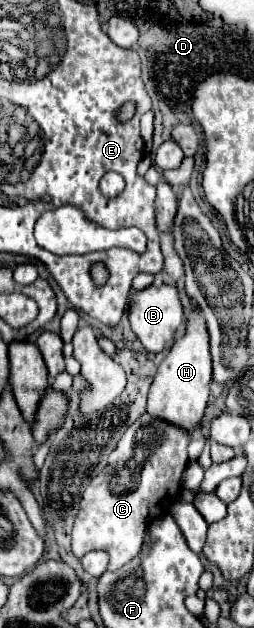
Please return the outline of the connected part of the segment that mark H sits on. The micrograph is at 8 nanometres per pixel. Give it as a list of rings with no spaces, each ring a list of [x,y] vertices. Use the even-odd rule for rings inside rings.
[[[194,307],[186,319],[184,335],[174,341],[170,353],[158,367],[158,373],[148,393],[148,413],[150,415],[170,421],[174,425],[180,425],[184,429],[192,429],[196,423],[200,423],[206,401],[208,401],[208,393],[210,393],[210,381],[212,381],[212,361],[210,361],[208,337],[210,335],[206,329],[206,319],[202,317],[200,307]]]

